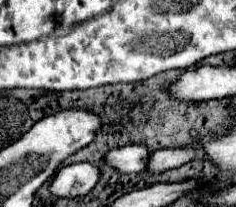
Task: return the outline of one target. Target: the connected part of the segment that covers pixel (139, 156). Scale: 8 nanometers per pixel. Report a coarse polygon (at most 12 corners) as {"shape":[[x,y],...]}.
{"shape":[[125,145],[105,153],[117,173],[141,173],[149,159],[143,145]]}

